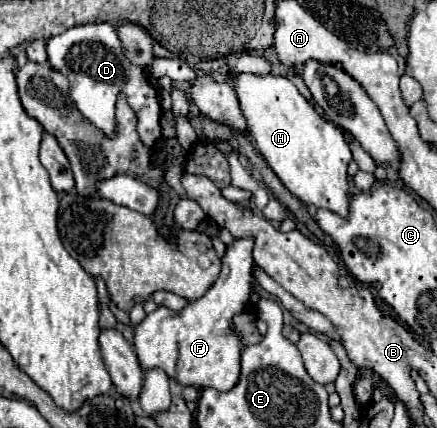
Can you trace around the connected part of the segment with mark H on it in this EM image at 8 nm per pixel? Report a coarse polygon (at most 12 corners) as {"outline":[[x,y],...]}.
{"outline":[[239,73],[251,139],[303,203],[345,217],[351,149],[283,75]]}

